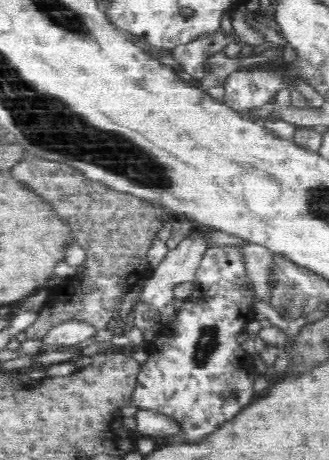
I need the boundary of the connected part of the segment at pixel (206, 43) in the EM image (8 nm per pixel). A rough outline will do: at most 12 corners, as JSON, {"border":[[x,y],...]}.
{"border":[[222,27],[171,50],[184,76],[200,80],[206,61],[238,43]]}

